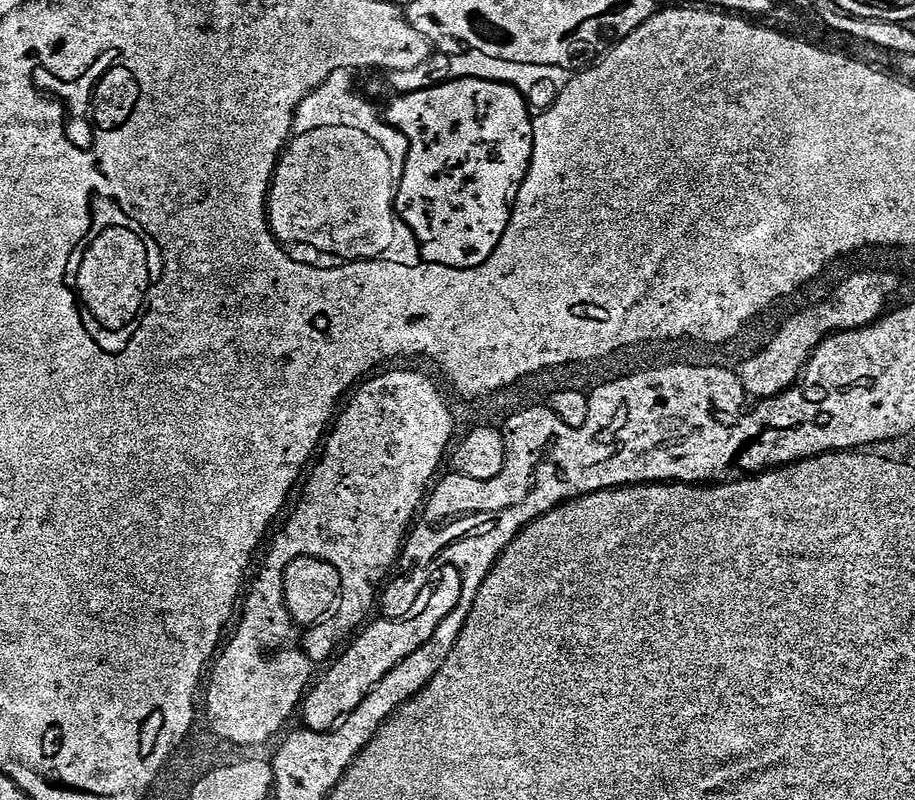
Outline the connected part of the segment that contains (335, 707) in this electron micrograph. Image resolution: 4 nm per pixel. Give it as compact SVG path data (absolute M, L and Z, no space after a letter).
M434 604L428 606L426 612L422 612L416 620L404 622L404 624L366 624L357 636L354 636L354 644L342 642L333 652L332 660L338 662L345 660L352 664L352 676L324 676L315 681L314 687L309 689L302 702L303 725L314 732L328 732L338 716L353 713L368 697L374 685L382 682L382 678L402 658L414 654L418 646L422 646L445 623L440 617L440 612L434 612Z

